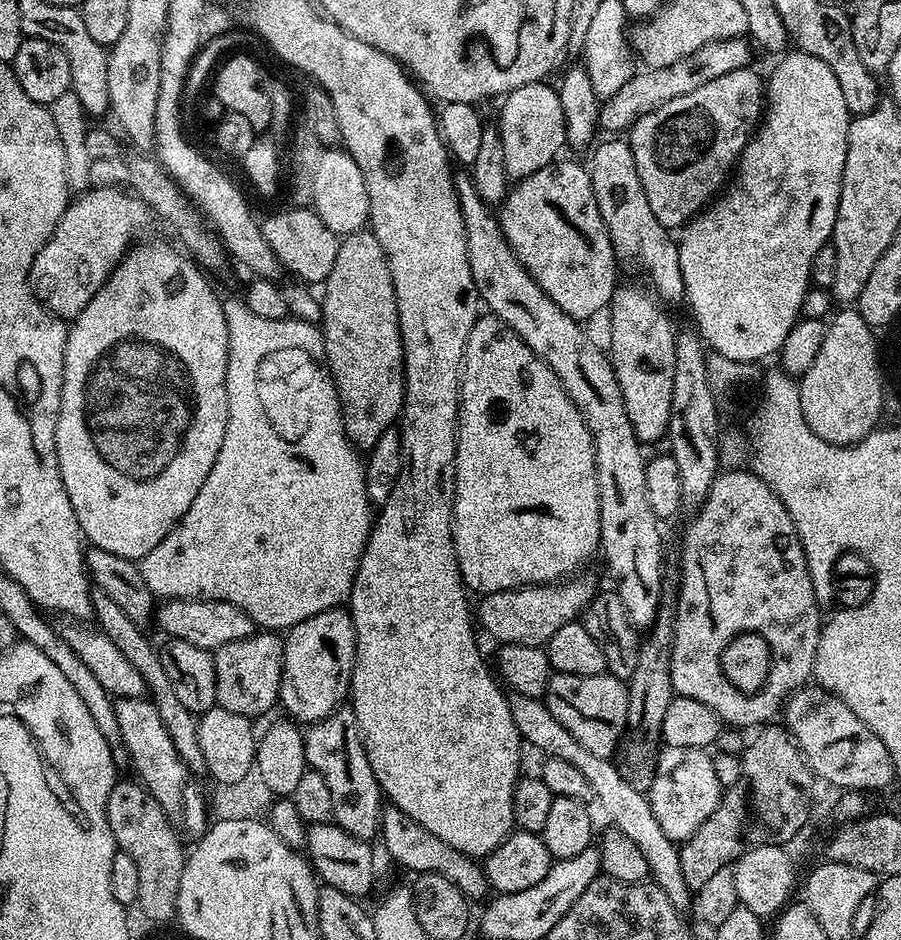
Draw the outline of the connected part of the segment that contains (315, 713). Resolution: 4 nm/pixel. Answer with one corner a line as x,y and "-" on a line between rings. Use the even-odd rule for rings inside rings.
347,607
322,610
298,622
293,628
287,629
284,640
279,707
284,707
293,721
304,726
326,719
345,703
352,686
355,661
356,631
351,611

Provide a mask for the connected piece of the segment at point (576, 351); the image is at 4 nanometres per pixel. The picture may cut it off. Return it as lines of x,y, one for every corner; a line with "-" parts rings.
457,175
456,197
462,210
462,222
468,239
468,257
470,258
470,274
476,283
477,293
491,315
497,316
510,330
514,330
530,346
530,350
560,379
560,385
566,390
568,397
578,406
586,426
592,431
592,441
596,451
596,477
598,478
598,498
600,499
600,548
604,560
608,563
608,572
612,575
614,590
619,594
631,624
637,631
644,632
652,627
660,611
662,582
666,575
664,569
664,544
660,541
661,521
657,520
654,510
650,510
650,502
646,498
646,455
640,439
634,434
634,426
630,426
630,418
626,414
626,402
622,398
622,390
618,378
612,369
609,353
600,348
588,337
588,332
581,321
570,318
558,305
549,298
534,282
534,278
522,266
522,262
508,245
500,229
500,222
493,205
486,203
478,194
471,175

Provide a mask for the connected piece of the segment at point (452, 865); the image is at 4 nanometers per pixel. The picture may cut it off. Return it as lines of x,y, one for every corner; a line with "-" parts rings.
391,806
383,809
379,835
382,840
384,836
384,848
392,855
393,860
402,867
409,868
412,874
442,874
442,878
450,878
450,882
454,882
454,886
458,886
458,890
462,890
462,894
472,902
480,899
483,901
489,895
487,892
490,892
490,885
484,877
483,867
473,857
462,855
446,842
442,842
442,838
434,838
430,830
418,826
418,822
414,822
414,818
410,818
402,810

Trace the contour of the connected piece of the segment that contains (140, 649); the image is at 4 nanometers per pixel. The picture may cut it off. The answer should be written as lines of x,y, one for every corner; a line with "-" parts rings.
98,586
92,588
92,611
95,627
104,632
106,638
110,638
110,642
114,642
114,646
118,646
118,650
122,650
126,662
130,662
130,666
134,666
134,670
138,670
138,674
142,674
147,695
156,705
158,714
166,726
166,732
170,734
170,738
174,742
174,750
180,752
182,762
186,762
186,766
192,769
193,773
203,773
205,766
202,758
202,746
198,746
197,717
189,708
182,706
178,694
174,694
174,682
170,682
170,674
166,674
164,661
158,648
156,652
155,646
140,633
143,632
141,625
135,624
119,608
118,602
114,602
114,598
110,598
110,594
106,594
106,590
102,590

